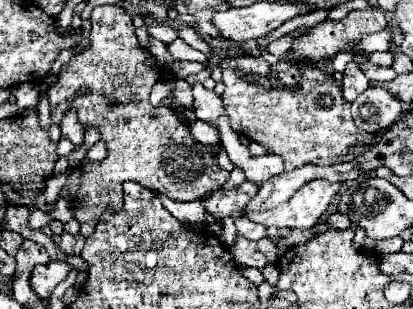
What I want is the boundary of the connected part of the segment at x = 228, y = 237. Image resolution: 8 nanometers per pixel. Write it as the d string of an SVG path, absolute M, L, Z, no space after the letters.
M224 217L222 219L222 225L224 225L224 231L222 231L222 235L220 235L220 239L222 239L222 243L228 243L228 247L234 243L234 237L236 237L236 227L234 227L234 219L232 217Z

